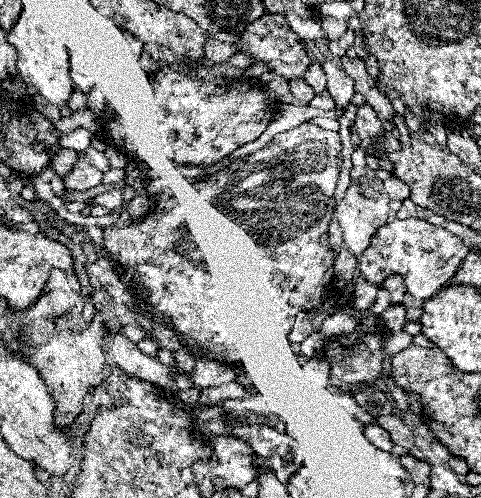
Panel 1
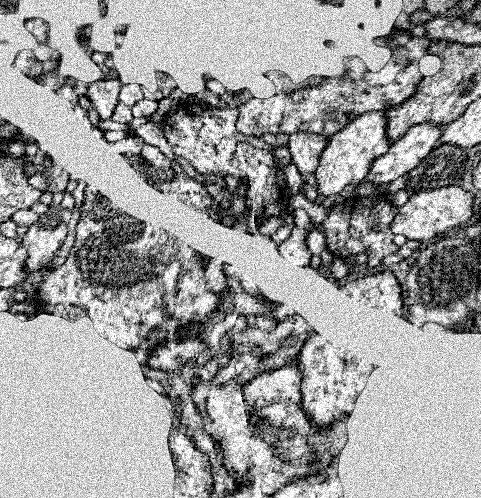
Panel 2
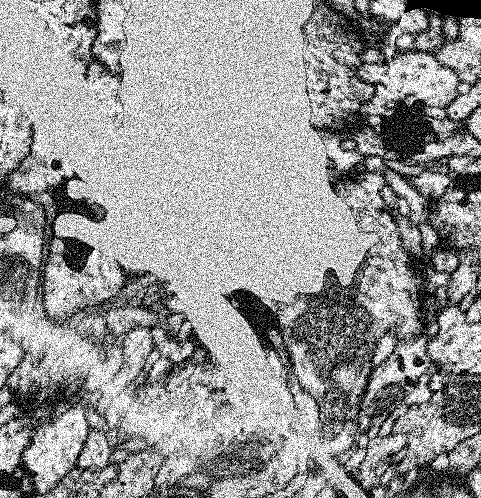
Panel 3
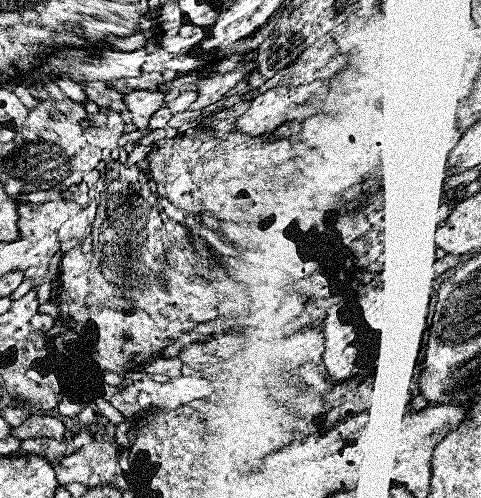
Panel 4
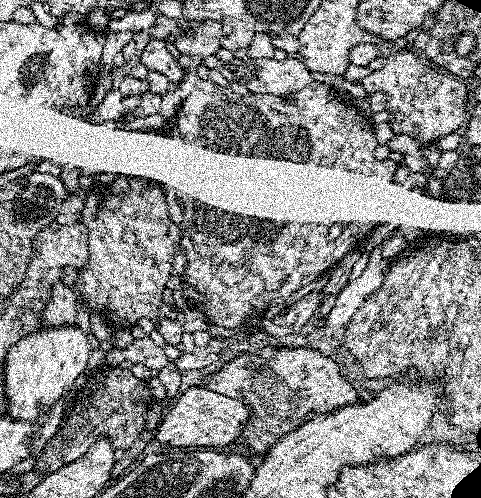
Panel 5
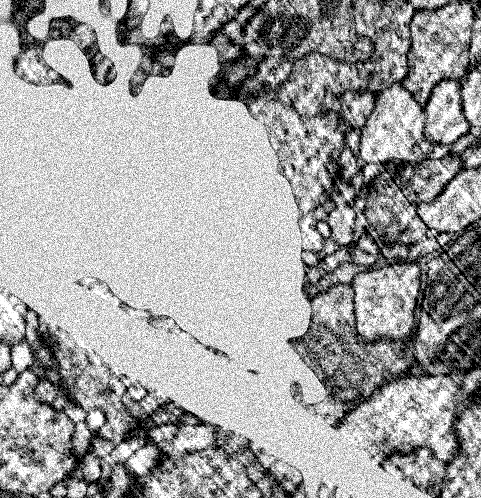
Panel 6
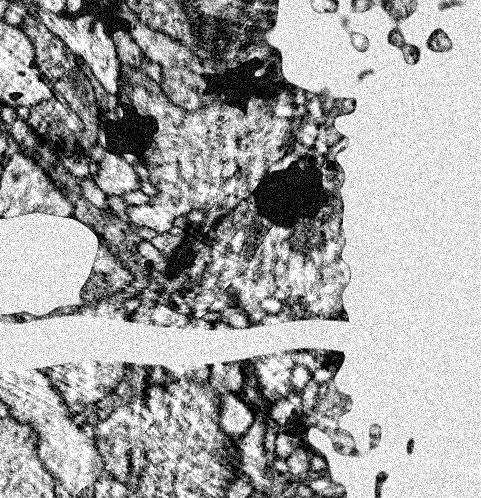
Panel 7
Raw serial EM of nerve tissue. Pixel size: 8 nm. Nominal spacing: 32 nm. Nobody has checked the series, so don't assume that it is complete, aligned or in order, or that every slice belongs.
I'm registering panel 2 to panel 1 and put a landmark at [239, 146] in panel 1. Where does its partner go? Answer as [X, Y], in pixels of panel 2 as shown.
[181, 154]

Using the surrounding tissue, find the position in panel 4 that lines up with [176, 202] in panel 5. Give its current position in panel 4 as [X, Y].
[146, 178]

